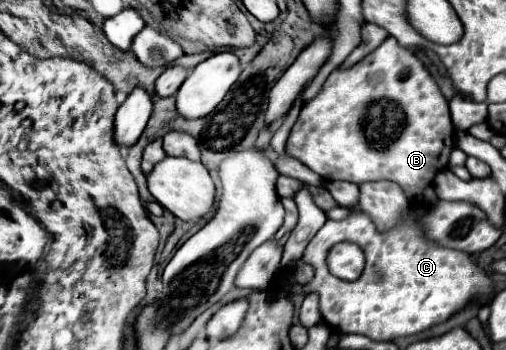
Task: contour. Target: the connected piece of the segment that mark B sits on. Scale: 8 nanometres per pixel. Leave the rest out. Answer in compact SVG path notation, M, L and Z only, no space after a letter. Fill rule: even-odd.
M387 38L379 48L375 48L357 64L349 68L335 68L321 92L301 108L299 120L295 122L287 142L287 154L309 166L323 180L351 180L357 184L367 180L389 180L399 184L411 202L421 200L421 192L425 186L429 186L437 170L443 168L443 160L449 158L453 148L455 128L451 122L448 101L423 62L411 50L401 48L395 38Z

